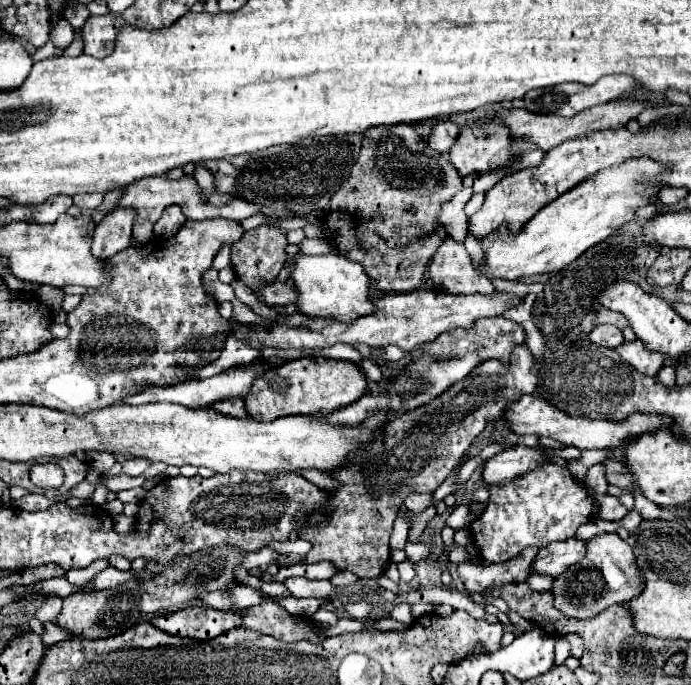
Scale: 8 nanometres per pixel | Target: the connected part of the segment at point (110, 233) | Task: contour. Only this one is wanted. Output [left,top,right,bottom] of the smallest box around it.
[94,209,134,261]

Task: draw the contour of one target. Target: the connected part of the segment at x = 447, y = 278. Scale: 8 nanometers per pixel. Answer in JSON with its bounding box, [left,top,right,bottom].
[430,237,494,295]

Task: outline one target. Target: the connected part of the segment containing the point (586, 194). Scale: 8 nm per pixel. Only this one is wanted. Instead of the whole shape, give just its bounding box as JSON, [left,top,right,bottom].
[480,159,662,279]

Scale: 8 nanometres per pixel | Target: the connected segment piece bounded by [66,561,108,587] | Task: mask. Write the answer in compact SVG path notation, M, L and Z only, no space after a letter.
M94 561L90 567L86 569L70 569L66 571L66 579L76 585L76 587L82 587L86 585L92 577L96 577L100 571L104 571L108 567L108 561Z

